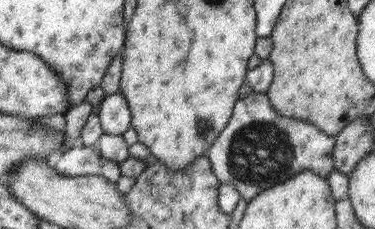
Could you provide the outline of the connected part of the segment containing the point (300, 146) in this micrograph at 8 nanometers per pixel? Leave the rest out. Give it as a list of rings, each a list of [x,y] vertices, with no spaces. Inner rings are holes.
[[[252,91],[245,98],[239,98],[233,113],[223,131],[209,146],[205,155],[210,159],[213,173],[221,185],[233,185],[241,199],[249,202],[257,193],[271,189],[299,173],[309,170],[326,178],[334,170],[333,150],[335,138],[323,133],[317,126],[297,118],[281,115],[271,104],[266,93]]]

